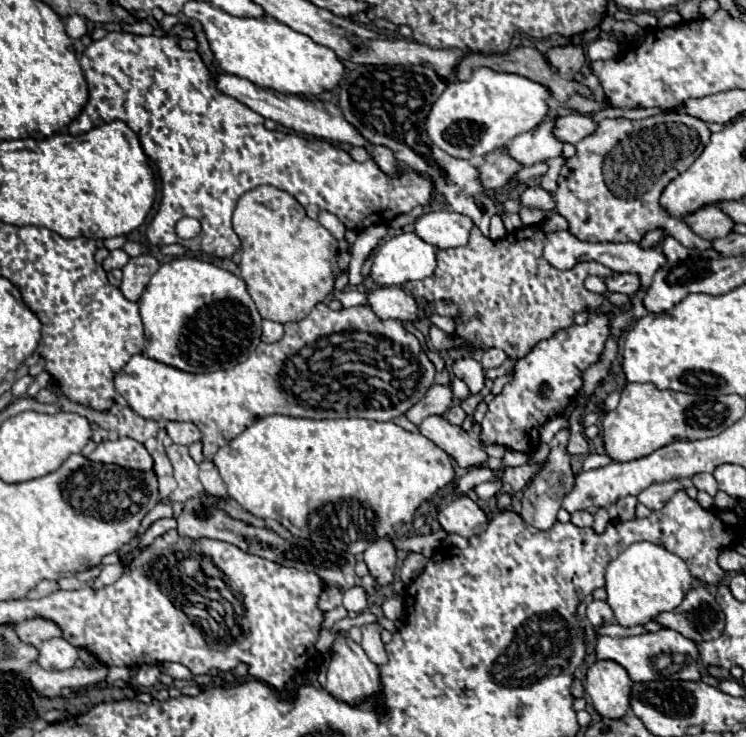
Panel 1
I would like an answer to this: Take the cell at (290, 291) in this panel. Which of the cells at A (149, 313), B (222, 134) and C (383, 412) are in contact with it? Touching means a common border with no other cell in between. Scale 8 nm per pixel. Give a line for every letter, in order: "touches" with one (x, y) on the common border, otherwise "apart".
A: touches (250, 295)
B: touches (277, 189)
C: touches (306, 315)

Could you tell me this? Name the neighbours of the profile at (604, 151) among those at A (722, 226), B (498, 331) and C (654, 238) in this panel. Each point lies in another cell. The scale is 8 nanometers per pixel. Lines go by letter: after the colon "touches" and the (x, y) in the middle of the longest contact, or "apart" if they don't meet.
A: touches (695, 232)
B: touches (563, 217)
C: touches (652, 229)

